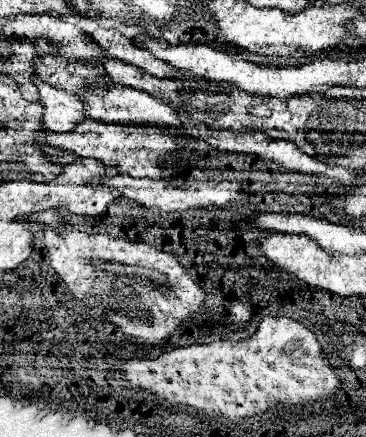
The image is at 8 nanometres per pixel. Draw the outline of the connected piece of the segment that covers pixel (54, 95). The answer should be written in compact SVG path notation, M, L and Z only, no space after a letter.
M32 76L32 82L36 84L40 94L40 104L44 106L42 124L46 132L70 132L70 128L84 122L82 102L78 100L78 96L58 90L42 82L38 76Z

